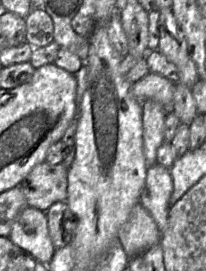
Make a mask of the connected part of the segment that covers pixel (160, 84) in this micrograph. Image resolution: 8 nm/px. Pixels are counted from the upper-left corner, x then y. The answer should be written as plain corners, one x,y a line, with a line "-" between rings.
149,72
133,84
132,92
138,101
154,100
164,108
166,113
170,113
173,111
174,87
174,81

